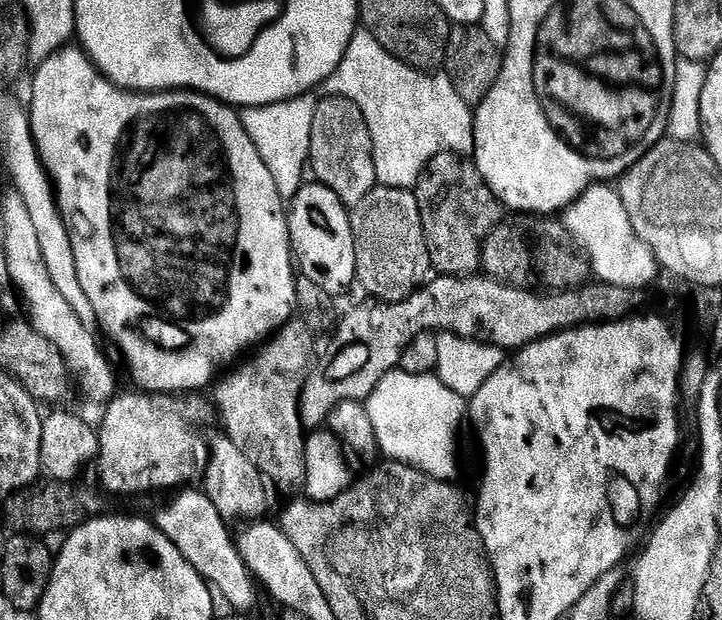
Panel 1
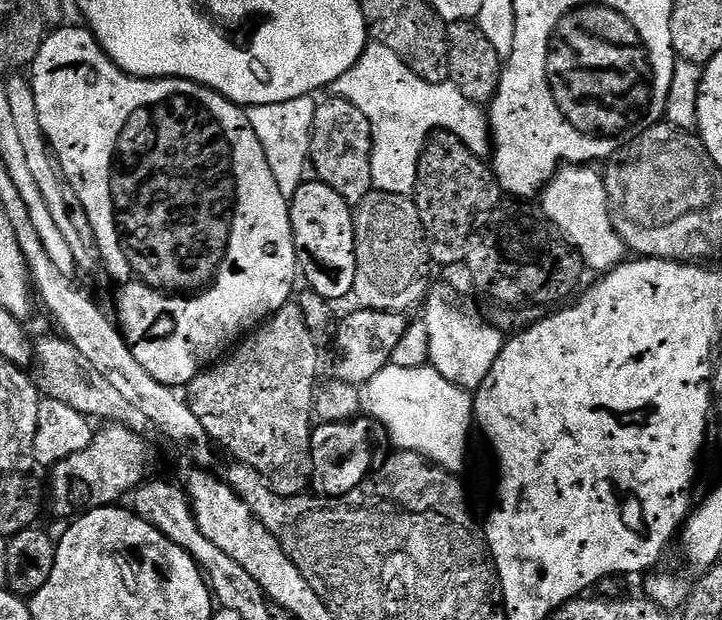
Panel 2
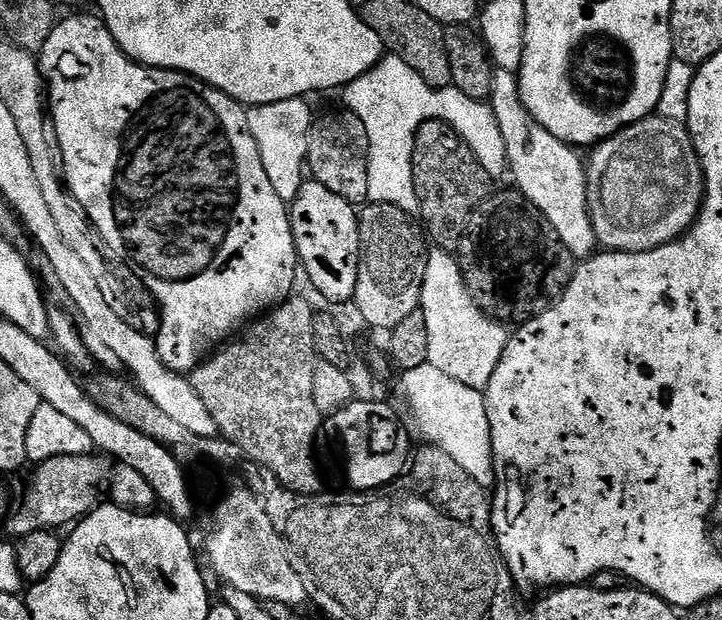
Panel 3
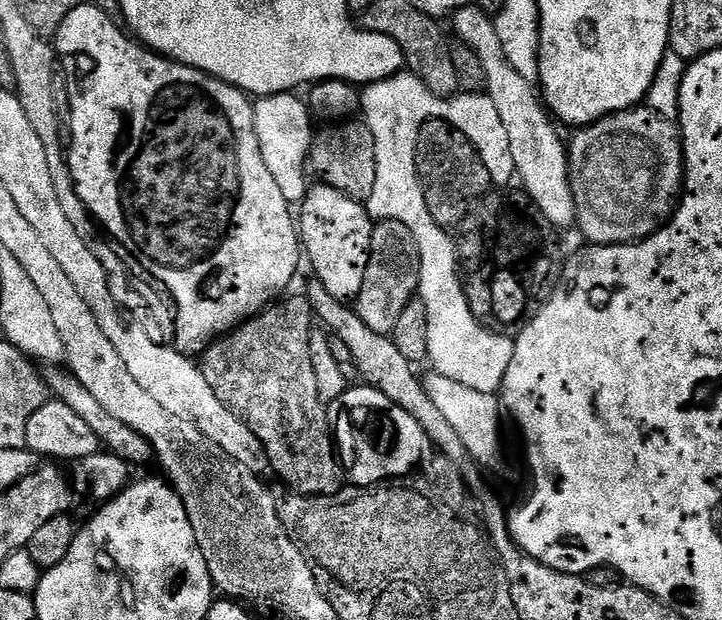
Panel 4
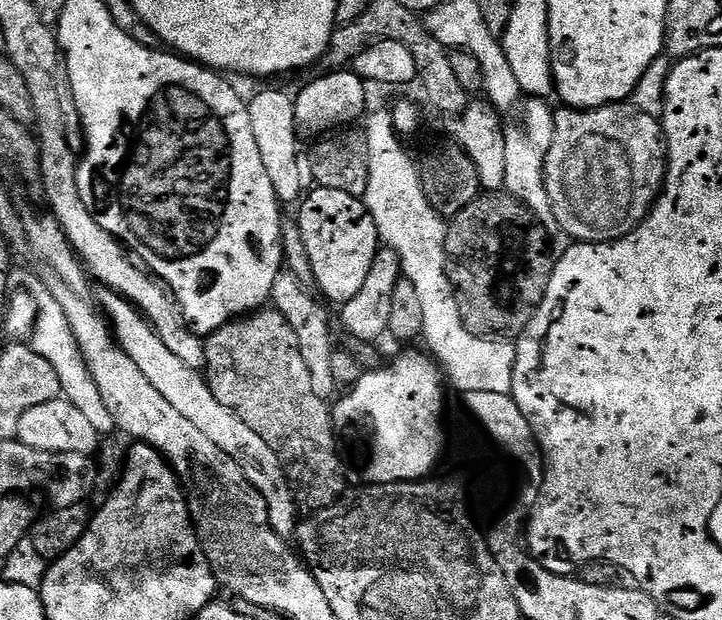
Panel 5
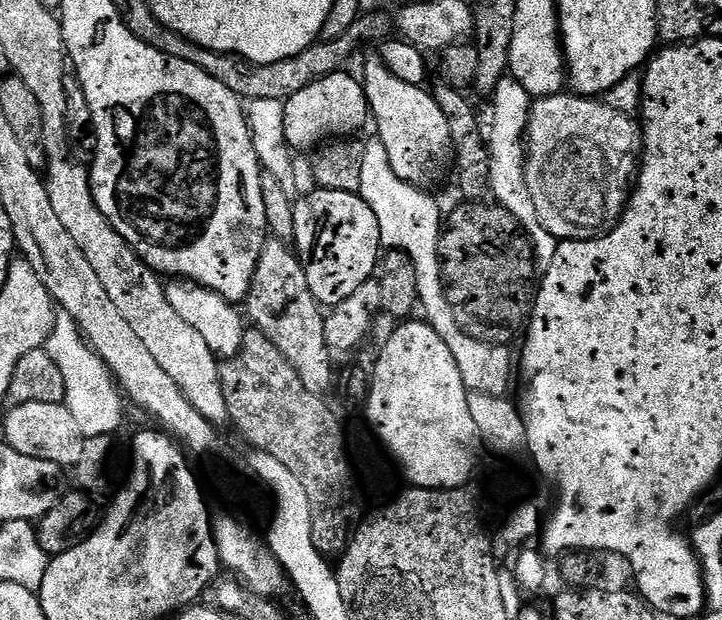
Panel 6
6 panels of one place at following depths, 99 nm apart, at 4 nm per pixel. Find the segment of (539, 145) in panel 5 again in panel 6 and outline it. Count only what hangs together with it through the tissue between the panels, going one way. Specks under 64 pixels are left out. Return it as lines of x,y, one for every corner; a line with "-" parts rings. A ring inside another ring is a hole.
506,74
498,82
492,93
492,99
494,99
492,122
486,136
488,151
491,154
489,191
493,199
504,209
509,210
510,214
519,221
529,238
533,255
536,255
539,260
552,262
557,253
559,241
540,223
525,178
526,146
524,139
531,112
532,97
517,79
514,79
511,74

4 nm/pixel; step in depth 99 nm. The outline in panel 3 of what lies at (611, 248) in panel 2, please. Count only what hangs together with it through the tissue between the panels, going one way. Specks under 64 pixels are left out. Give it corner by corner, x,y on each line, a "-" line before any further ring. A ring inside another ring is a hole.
497,71
492,78
492,94
490,97
490,107
492,113
496,115
496,121
498,122
498,126
502,130
502,134
504,135
504,141
506,142
506,146
508,147
508,167
510,169
510,176
513,176
516,179
514,182
515,187
519,189
519,192
522,193
525,198
529,200
532,206
536,207
542,214
545,215
545,218
548,219
551,226
554,230
557,231
557,239
561,241
565,248
567,248
567,252
573,258
587,258
593,253
597,251
598,245
596,243
596,235
594,234
594,230
592,229
592,220
588,217
588,174
586,171
586,164
585,161
582,159
580,160
580,156
575,147
571,144
565,144
563,140
559,140
558,138
554,138
552,134
547,132
541,124
536,123
535,120
529,116
526,109
524,109
524,103
520,101
520,86
517,80
517,77
510,72
502,72

